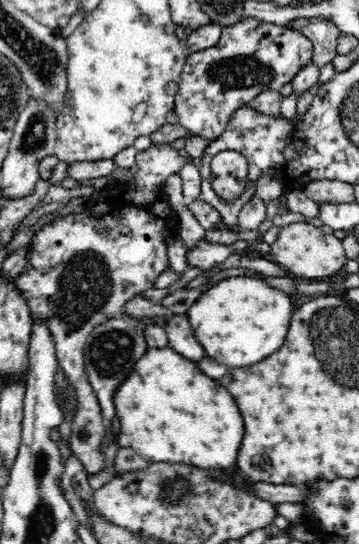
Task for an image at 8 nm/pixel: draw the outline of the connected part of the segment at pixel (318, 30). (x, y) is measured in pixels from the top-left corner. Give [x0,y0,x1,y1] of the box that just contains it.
[288,17,342,70]

